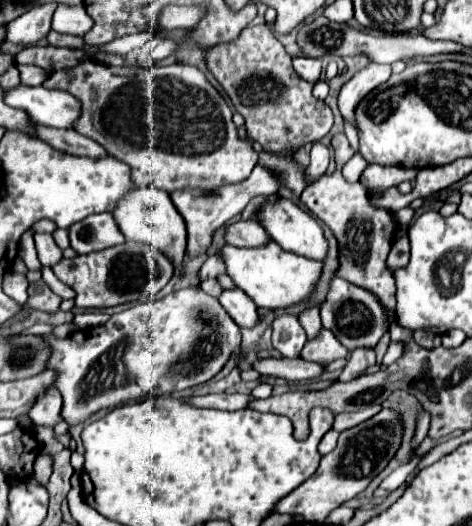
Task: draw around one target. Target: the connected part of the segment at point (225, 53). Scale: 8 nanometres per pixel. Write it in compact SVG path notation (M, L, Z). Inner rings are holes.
M267 24L255 26L255 28L245 28L235 40L217 44L209 50L207 54L207 66L217 78L217 82L223 86L227 96L231 98L233 106L237 112L245 118L247 122L247 134L263 146L267 152L279 152L283 148L301 148L307 142L317 142L321 140L333 124L333 112L331 110L317 110L317 100L313 98L311 90L313 84L301 80L297 72L293 70L291 56L283 50L281 42L273 36Z

